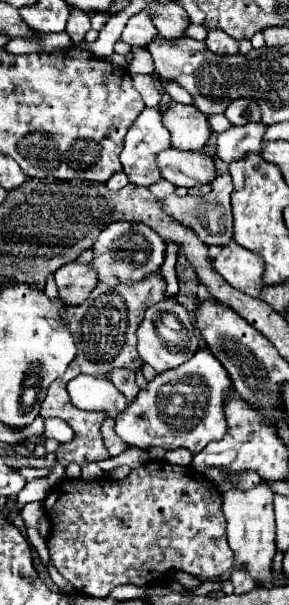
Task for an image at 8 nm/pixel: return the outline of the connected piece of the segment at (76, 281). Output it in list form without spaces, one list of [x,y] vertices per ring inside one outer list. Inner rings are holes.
[[[78,262],[64,264],[62,268],[56,270],[54,278],[58,284],[58,294],[70,306],[82,304],[98,284],[96,268],[92,264],[78,264]]]

